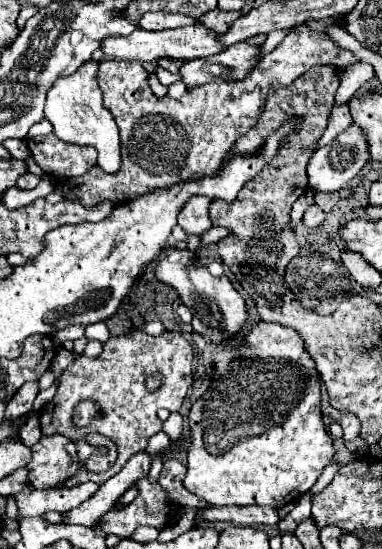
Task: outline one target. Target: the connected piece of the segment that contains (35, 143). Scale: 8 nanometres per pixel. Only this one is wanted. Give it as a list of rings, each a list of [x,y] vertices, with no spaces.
[[[49,133],[45,137],[27,139],[27,145],[35,157],[35,163],[47,175],[55,175],[55,177],[57,175],[82,176],[97,161],[97,151],[93,151],[93,147],[65,143],[65,141],[57,139],[53,133]]]

